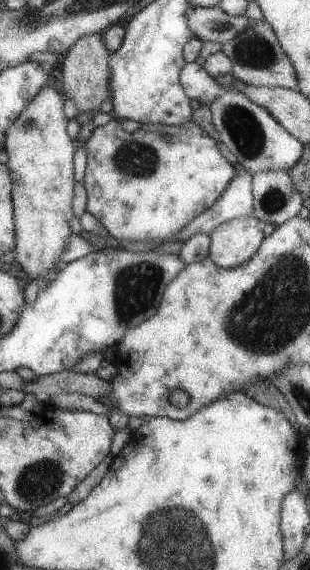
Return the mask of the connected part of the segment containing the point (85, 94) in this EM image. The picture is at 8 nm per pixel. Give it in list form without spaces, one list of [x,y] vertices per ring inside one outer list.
[[[102,31],[84,35],[66,51],[60,73],[62,89],[67,98],[74,101],[78,113],[96,111],[102,101],[109,97],[109,55],[104,46]]]

